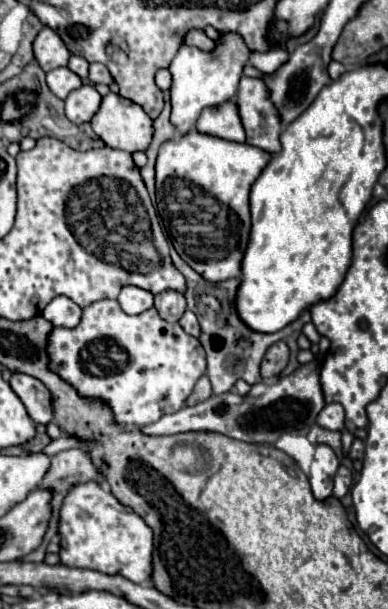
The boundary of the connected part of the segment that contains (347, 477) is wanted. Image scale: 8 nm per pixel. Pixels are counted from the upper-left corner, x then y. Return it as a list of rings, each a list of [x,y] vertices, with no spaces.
[[[339,467],[337,475],[335,475],[335,489],[333,489],[333,495],[337,499],[341,499],[351,487],[351,471],[347,467]]]

